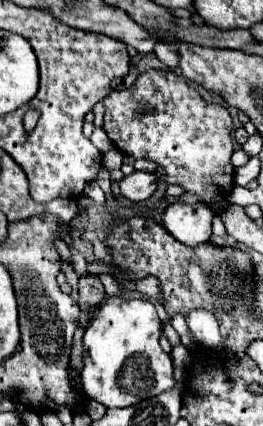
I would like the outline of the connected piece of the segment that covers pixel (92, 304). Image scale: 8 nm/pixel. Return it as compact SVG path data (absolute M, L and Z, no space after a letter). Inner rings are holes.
M96 275L90 277L82 277L78 283L78 305L82 311L92 313L106 297L104 285L100 283L100 279Z

